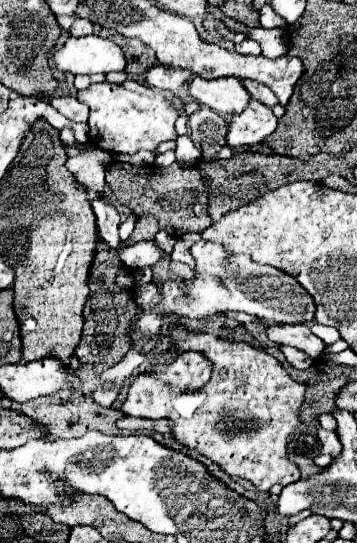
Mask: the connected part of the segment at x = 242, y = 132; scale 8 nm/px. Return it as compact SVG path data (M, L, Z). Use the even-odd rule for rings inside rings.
M252 98L244 112L232 116L232 122L226 134L226 144L234 148L260 144L276 130L276 124L278 124L278 118L274 116L274 112Z

